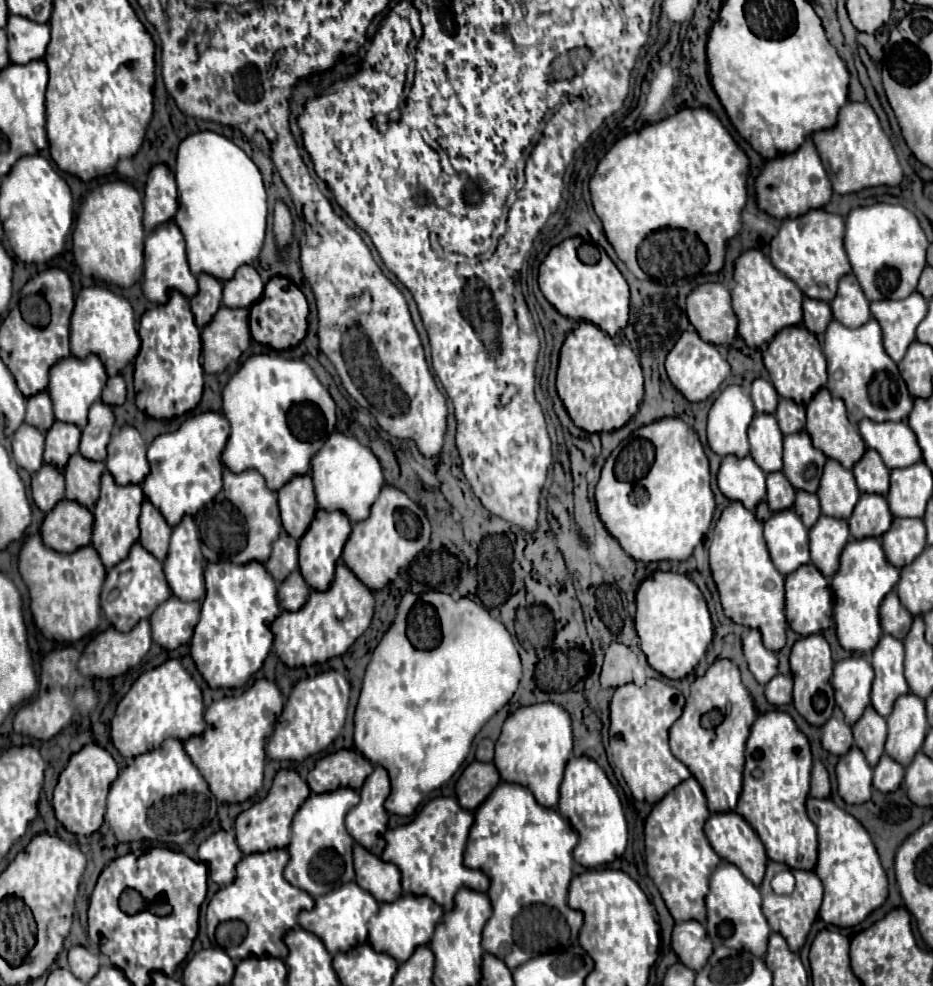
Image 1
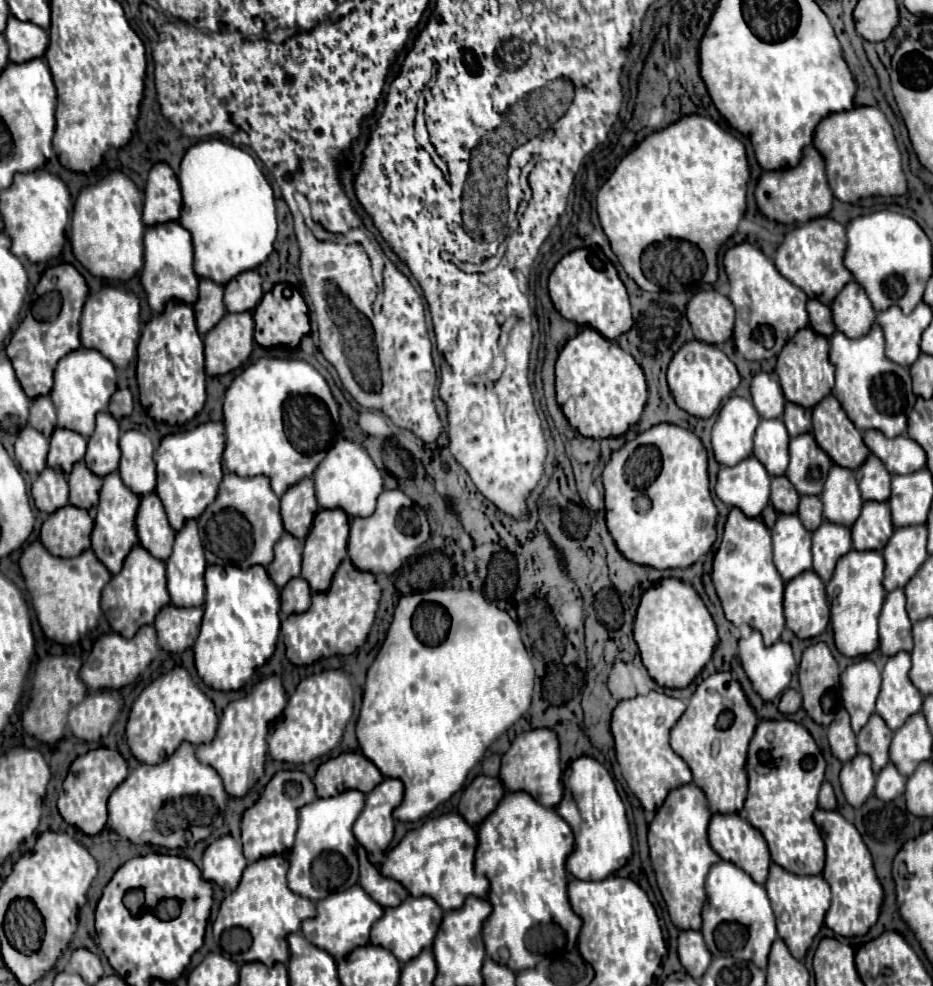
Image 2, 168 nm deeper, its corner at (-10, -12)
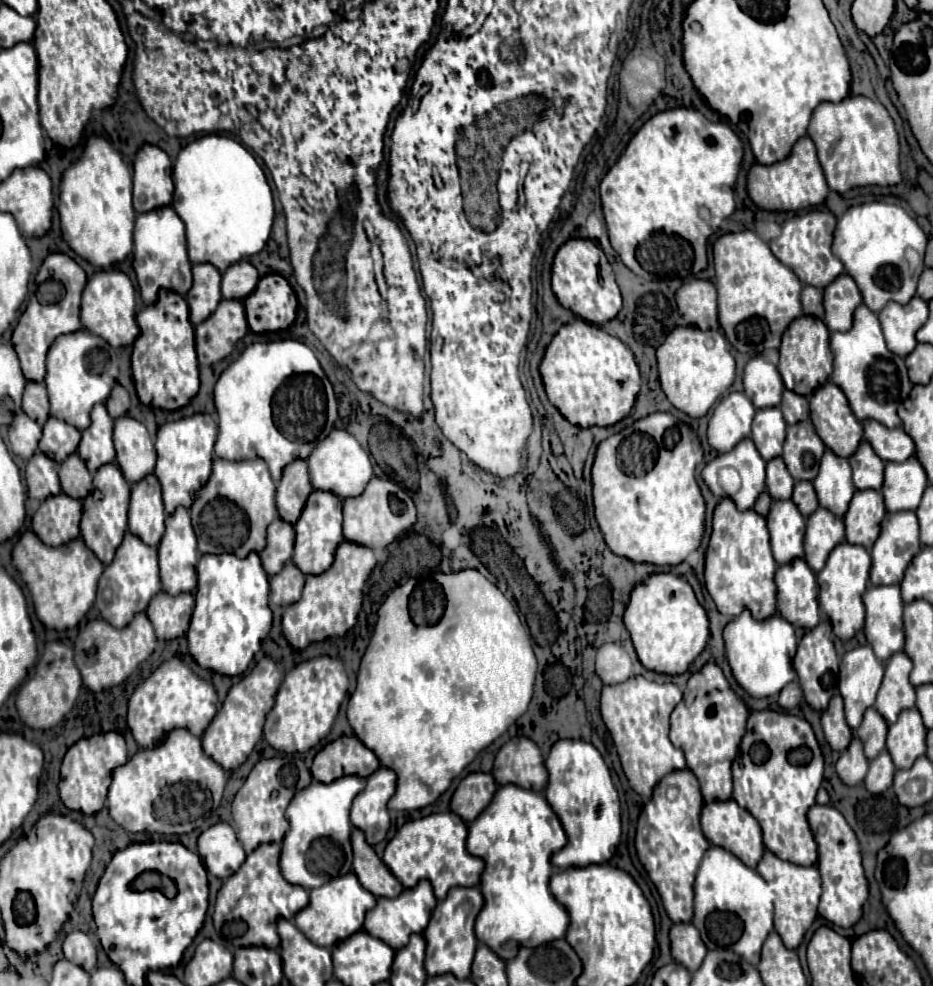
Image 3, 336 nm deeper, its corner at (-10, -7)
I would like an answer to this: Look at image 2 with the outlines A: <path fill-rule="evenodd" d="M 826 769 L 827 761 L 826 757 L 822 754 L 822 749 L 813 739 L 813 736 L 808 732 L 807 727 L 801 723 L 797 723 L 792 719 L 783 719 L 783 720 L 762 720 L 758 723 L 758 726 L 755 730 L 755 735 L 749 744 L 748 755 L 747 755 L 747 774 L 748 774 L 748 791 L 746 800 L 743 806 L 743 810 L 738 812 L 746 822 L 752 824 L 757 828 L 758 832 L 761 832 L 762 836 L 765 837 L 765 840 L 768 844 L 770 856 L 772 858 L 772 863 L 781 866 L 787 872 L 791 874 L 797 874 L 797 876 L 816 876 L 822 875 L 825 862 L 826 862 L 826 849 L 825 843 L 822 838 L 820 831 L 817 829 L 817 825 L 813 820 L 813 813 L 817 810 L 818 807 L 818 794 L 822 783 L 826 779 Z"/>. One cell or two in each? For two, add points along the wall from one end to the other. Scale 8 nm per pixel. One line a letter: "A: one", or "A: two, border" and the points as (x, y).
A: one

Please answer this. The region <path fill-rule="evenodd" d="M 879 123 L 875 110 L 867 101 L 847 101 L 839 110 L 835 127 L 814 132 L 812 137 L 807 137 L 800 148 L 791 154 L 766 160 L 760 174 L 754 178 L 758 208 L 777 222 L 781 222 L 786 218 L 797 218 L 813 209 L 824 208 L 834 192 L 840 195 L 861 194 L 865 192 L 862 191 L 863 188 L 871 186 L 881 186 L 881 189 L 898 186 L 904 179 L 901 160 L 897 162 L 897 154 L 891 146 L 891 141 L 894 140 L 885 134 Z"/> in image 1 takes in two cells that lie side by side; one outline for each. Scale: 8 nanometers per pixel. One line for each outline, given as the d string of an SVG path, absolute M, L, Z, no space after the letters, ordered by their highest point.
M847 101L839 110L835 127L814 132L812 141L831 181L832 189L837 194L863 193L863 188L871 186L896 187L904 179L901 160L891 146L893 138L885 134L879 118L868 104Z
M807 137L800 148L791 154L766 160L760 174L754 179L758 208L777 222L797 218L813 209L824 208L834 193L812 137Z

